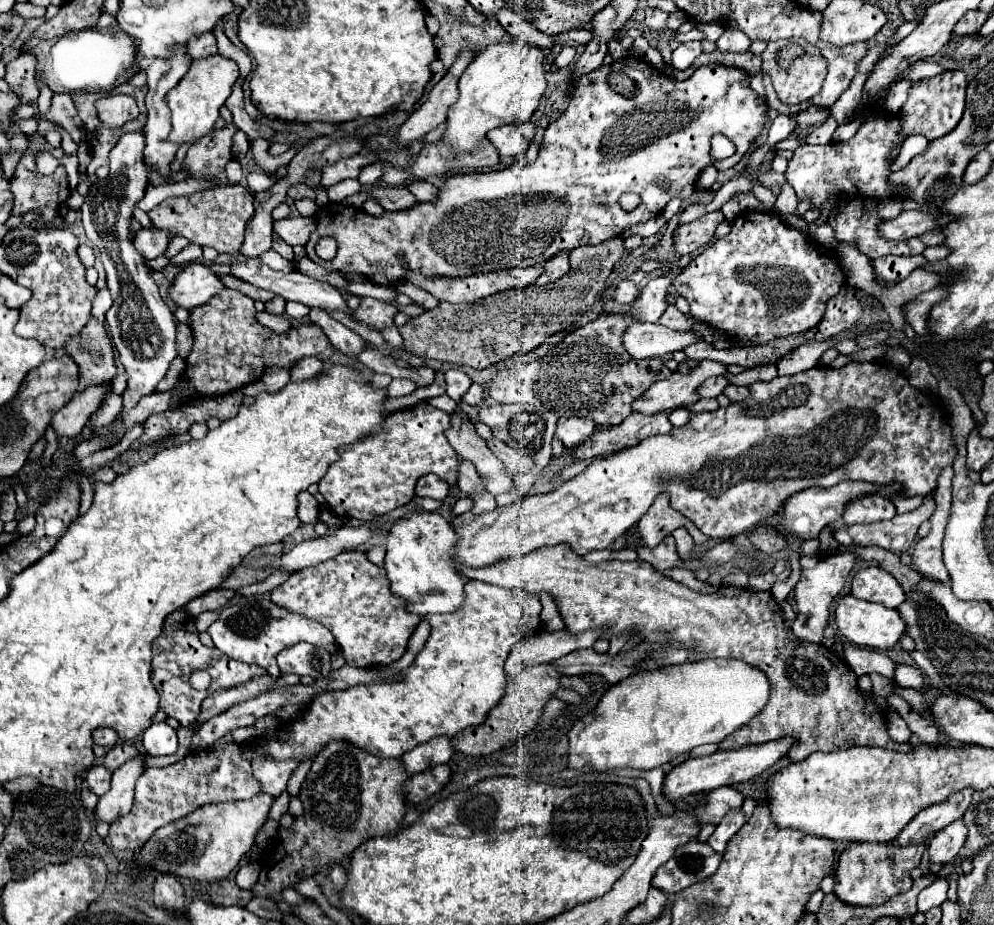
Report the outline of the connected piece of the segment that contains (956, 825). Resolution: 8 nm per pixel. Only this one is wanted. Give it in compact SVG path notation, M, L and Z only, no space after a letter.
M953 821L951 825L947 825L945 829L937 831L931 839L929 839L929 861L931 863L951 863L957 853L961 851L961 847L965 845L967 839L967 829L963 825L963 821Z

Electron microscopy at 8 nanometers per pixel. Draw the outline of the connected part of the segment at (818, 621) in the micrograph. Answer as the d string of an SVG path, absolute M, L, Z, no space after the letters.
M851 551L833 553L833 555L827 555L823 559L817 559L817 555L801 557L801 577L793 589L799 613L791 625L791 629L797 637L813 641L813 643L821 643L823 627L827 625L827 619L829 619L829 605L831 605L833 597L843 589L843 583L847 579L849 571L853 569L855 561L857 561L857 555Z

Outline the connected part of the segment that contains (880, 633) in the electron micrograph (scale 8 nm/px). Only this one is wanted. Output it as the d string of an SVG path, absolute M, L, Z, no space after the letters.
M845 595L837 601L835 607L835 623L839 627L839 633L853 645L859 647L877 647L877 649L887 649L893 647L901 635L905 633L905 623L901 621L897 609L887 609L879 603L869 603L855 599L853 595Z

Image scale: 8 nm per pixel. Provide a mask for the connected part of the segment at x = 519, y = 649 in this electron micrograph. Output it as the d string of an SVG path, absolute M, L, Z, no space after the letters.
M543 631L537 633L525 641L521 641L509 655L507 659L507 675L517 677L525 667L529 665L539 665L539 663L549 663L559 657L569 655L571 651L577 649L591 649L593 643L597 641L597 631L593 633L579 633L573 635L569 631Z

